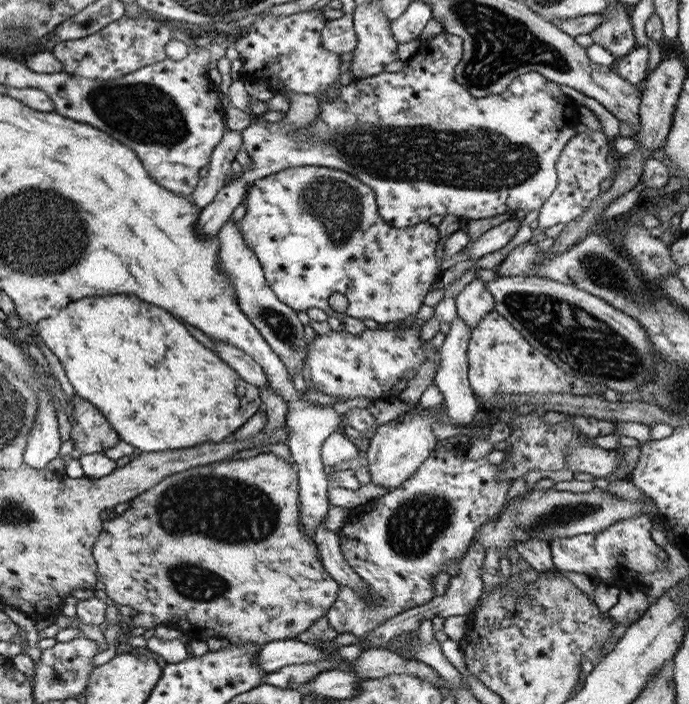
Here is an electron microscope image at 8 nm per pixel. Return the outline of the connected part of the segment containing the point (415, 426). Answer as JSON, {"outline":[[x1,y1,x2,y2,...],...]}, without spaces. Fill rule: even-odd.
{"outline":[[439,406,412,407,374,430,369,438,369,445,364,450,364,462,368,466,371,482,387,487,388,491,397,488,427,457,431,456,438,442,433,435,433,423,437,420,438,409]]}

